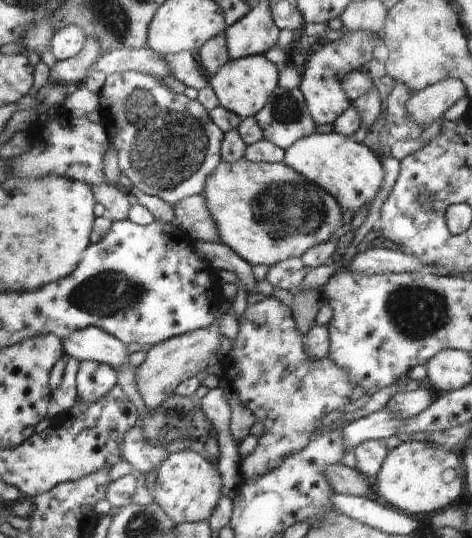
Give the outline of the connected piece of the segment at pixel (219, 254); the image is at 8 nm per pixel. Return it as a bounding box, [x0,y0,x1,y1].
[193,241,257,292]

